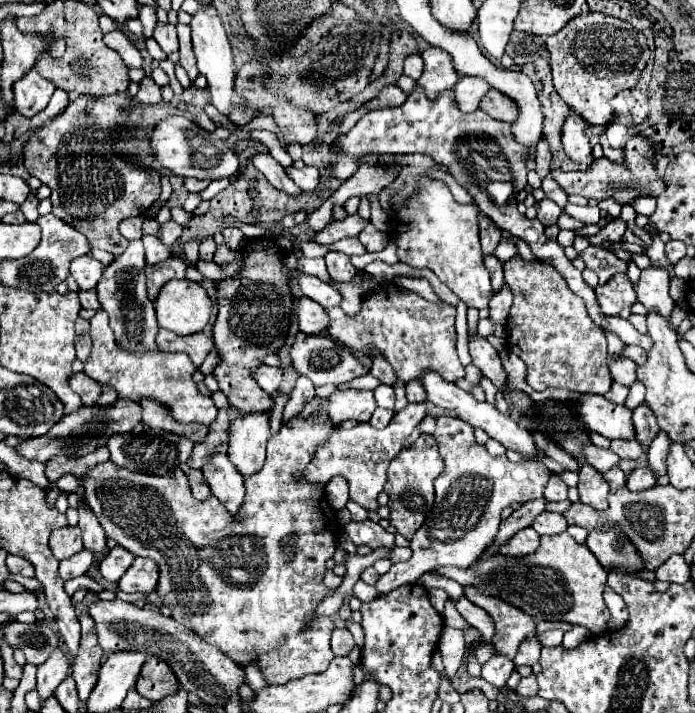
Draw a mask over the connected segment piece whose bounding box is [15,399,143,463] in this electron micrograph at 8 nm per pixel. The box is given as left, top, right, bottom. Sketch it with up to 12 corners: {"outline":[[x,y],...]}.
{"outline":[[131,399],[81,407],[15,447],[25,459],[81,457],[143,423]]}

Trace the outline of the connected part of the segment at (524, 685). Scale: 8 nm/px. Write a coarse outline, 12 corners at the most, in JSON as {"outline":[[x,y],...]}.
{"outline":[[535,675],[523,677],[515,689],[523,697],[537,695]]}

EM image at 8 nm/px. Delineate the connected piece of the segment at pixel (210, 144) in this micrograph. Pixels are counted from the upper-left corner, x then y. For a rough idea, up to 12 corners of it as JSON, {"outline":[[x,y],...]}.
{"outline":[[185,117],[157,123],[151,143],[181,177],[235,175],[237,155]]}

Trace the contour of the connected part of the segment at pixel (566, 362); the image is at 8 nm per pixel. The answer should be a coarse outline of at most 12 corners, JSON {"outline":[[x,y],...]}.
{"outline":[[503,263],[535,391],[605,395],[607,341],[547,263]]}

